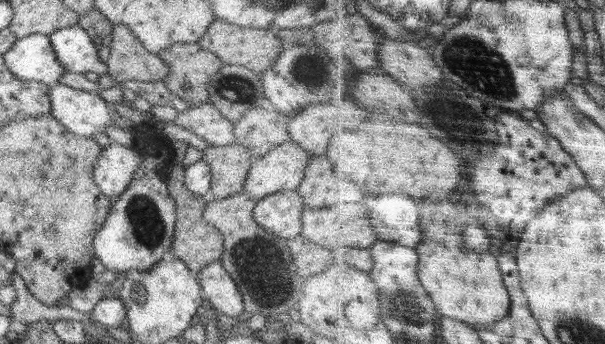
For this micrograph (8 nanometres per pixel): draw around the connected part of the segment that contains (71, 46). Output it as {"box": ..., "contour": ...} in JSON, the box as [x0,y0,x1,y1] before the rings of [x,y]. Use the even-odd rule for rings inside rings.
{"box":[48,24,107,74],"contour":[[[82,24],[60,28],[48,37],[65,72],[107,74],[107,63],[101,61],[99,47],[95,46],[92,36],[83,29]]]}

